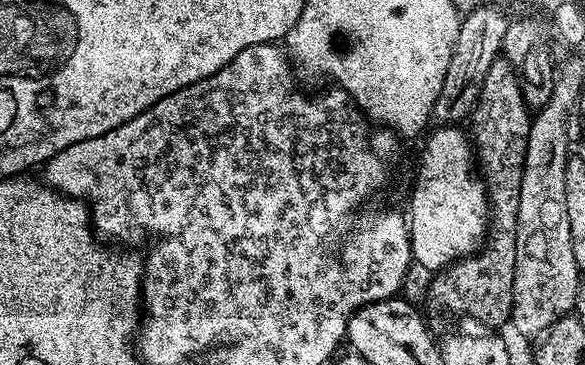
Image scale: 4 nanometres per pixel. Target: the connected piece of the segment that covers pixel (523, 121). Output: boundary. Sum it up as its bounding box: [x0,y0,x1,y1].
[429,57,531,329]

